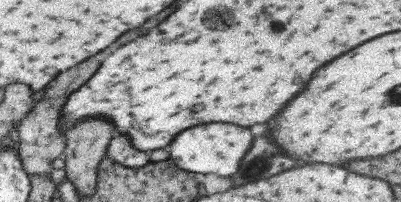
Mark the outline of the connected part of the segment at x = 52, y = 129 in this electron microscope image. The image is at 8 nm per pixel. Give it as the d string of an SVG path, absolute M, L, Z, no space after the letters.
M115 40L113 44L109 44L105 50L97 52L95 56L91 56L87 62L81 62L65 72L61 72L59 76L55 76L43 90L43 98L39 102L35 102L34 105L27 111L24 117L20 118L18 125L16 126L18 134L18 155L21 161L23 170L26 172L28 178L31 175L45 175L51 179L49 174L52 168L49 166L50 162L59 156L66 148L66 142L63 142L63 136L58 128L58 118L60 117L61 108L67 100L67 96L71 92L75 92L75 88L79 88L93 72L95 68L103 62L103 56L107 56L107 52L113 52L115 48L119 46L119 42Z

